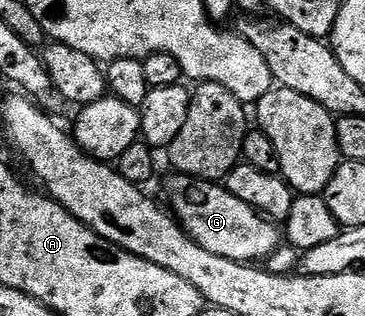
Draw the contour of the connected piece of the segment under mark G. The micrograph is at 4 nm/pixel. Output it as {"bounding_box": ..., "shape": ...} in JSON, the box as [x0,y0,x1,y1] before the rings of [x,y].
{"bounding_box":[167,175,281,263],"shape":[[[171,175],[167,181],[167,193],[171,196],[170,208],[175,220],[197,244],[205,247],[205,251],[213,251],[213,255],[244,263],[263,263],[281,244],[280,226],[249,207],[249,203],[241,203],[241,199],[222,184]]]}

